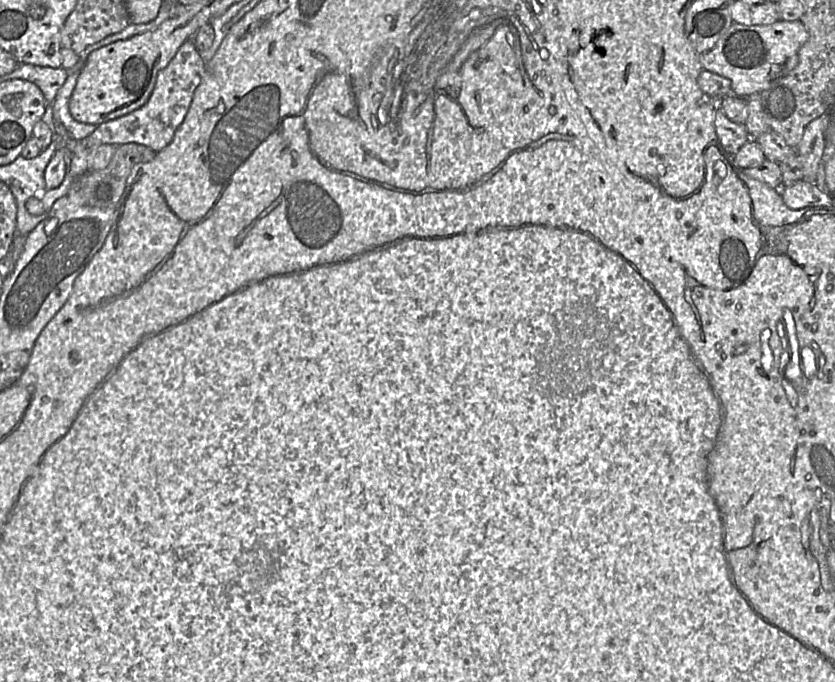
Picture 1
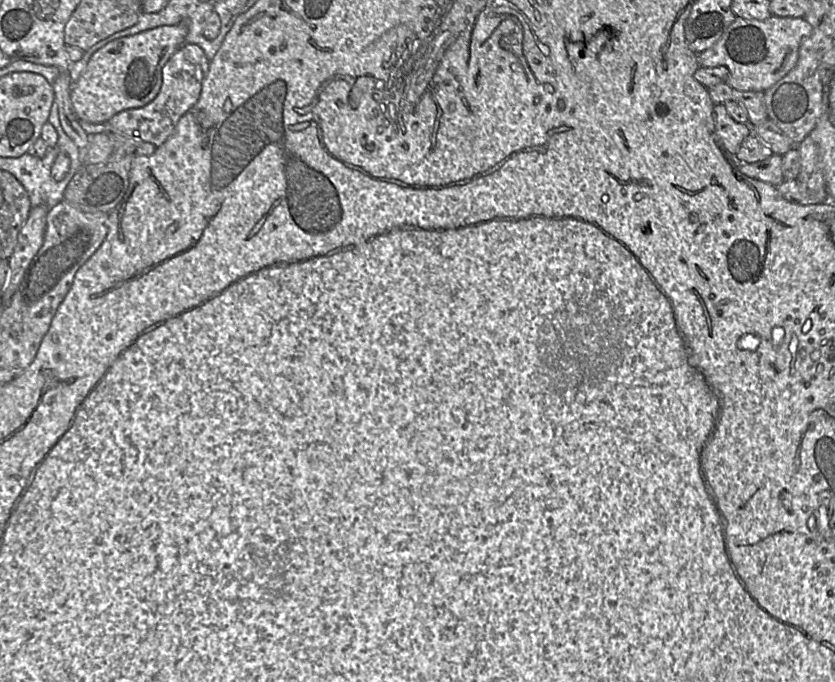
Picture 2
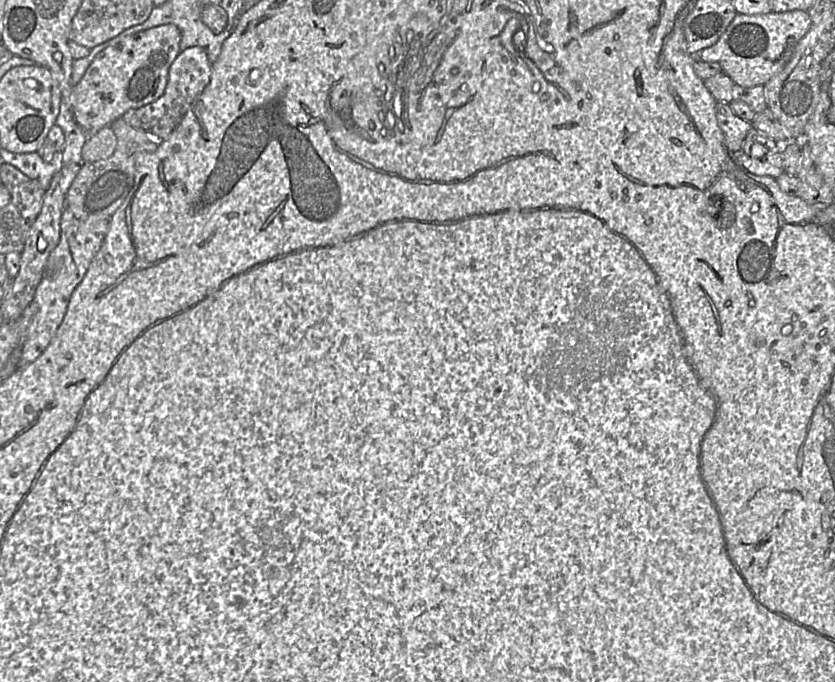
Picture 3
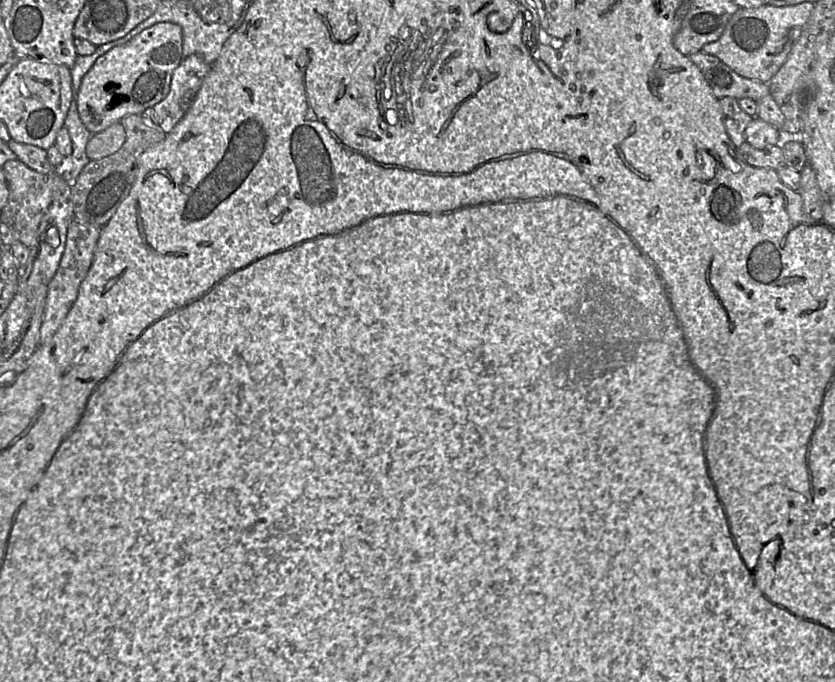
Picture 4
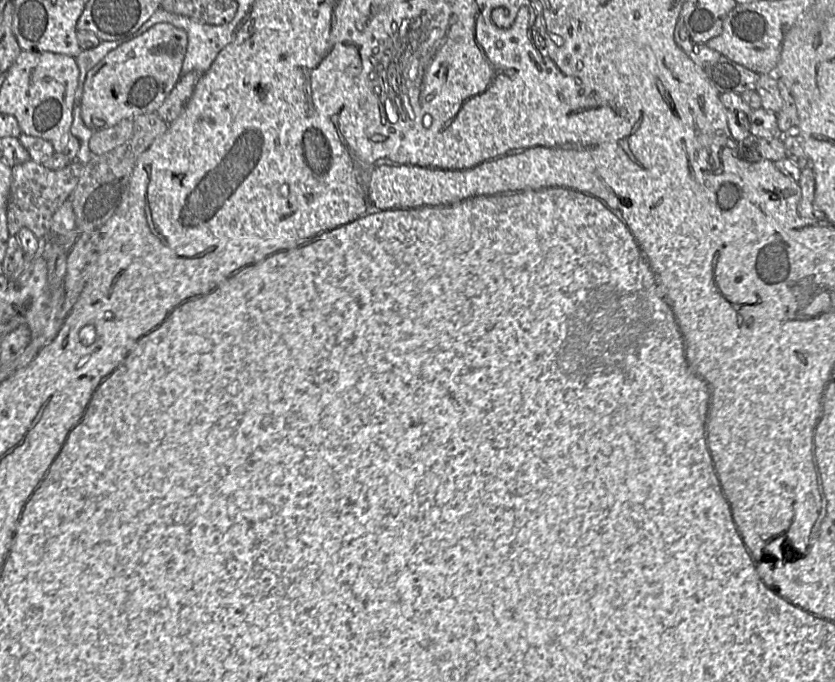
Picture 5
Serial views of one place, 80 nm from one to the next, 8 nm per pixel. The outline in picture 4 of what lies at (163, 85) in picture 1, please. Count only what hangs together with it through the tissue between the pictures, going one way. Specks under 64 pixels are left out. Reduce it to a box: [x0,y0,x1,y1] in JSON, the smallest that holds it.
[139,54,210,134]

